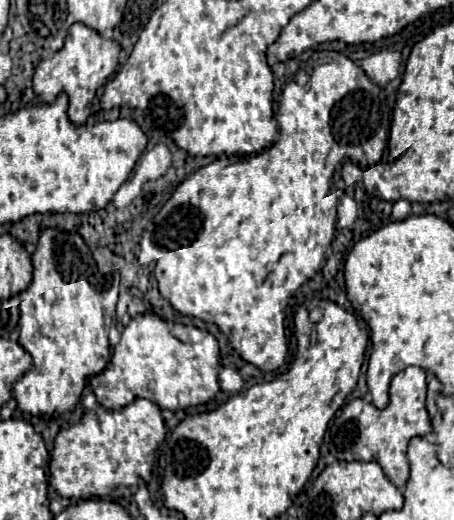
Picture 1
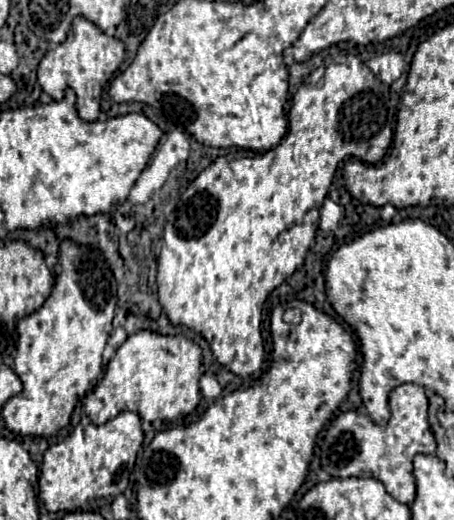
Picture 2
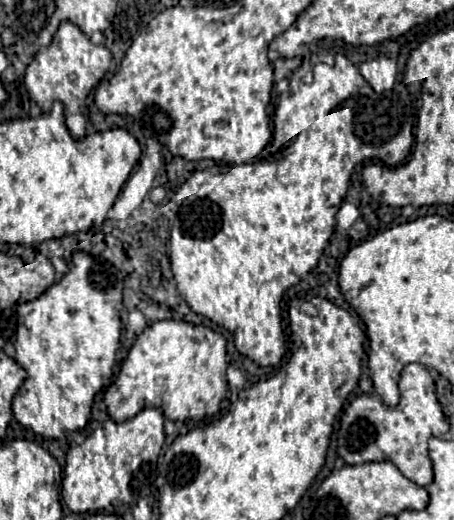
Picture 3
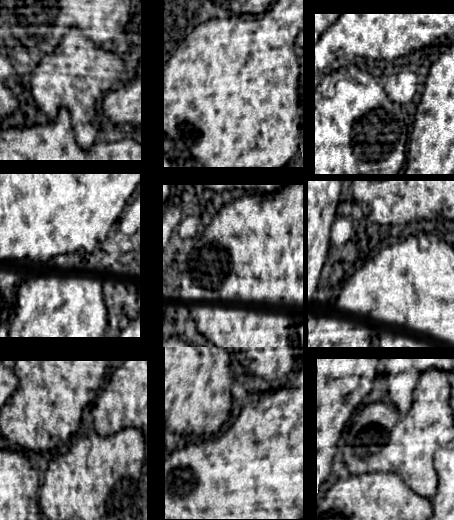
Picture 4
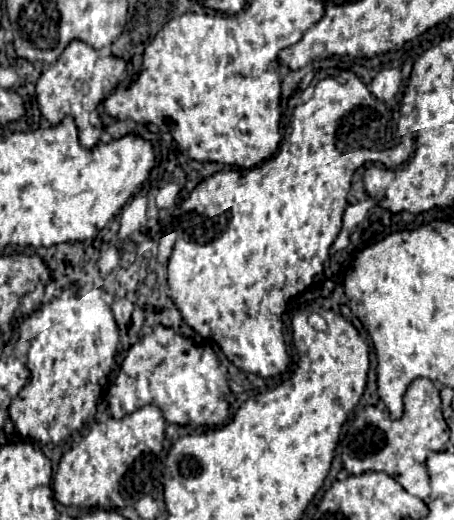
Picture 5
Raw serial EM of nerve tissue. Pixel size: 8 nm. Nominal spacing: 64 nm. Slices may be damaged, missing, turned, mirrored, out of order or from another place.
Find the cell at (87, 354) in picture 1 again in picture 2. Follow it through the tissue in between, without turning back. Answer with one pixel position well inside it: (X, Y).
(61, 351)

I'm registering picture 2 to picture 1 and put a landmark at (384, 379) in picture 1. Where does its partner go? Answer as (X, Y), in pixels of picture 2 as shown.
(378, 392)

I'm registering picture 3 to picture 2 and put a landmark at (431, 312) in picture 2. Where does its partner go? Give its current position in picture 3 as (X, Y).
(431, 295)

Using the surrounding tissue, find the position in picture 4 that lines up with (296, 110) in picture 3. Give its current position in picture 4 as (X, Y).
(319, 118)

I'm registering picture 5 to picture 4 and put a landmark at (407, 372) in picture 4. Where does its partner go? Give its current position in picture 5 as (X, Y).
(394, 379)

